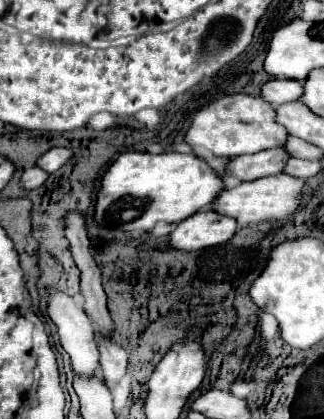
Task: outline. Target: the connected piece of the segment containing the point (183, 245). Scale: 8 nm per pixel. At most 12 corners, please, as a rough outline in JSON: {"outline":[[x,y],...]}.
{"outline":[[211,209],[177,223],[169,245],[199,251],[229,241],[237,223]]}

